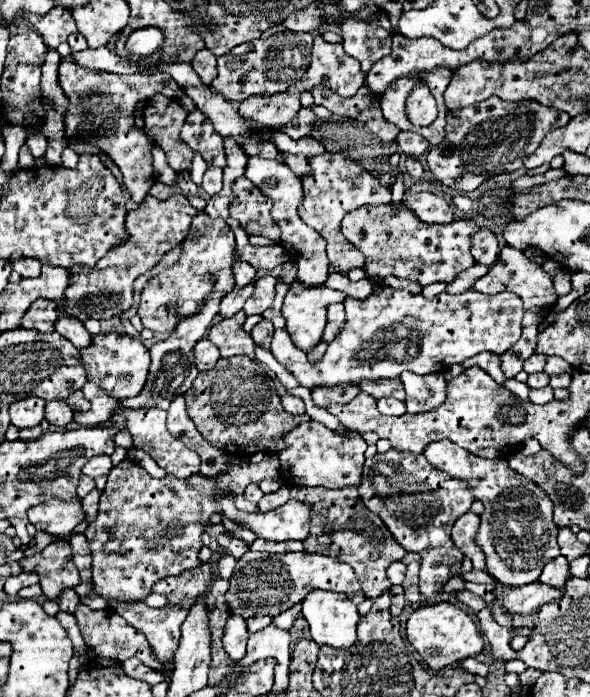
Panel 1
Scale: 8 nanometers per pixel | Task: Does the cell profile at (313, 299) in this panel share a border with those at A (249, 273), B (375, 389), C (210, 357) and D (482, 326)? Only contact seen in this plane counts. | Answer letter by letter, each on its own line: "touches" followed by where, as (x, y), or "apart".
A: apart
B: apart
C: apart
D: touches (293, 341)

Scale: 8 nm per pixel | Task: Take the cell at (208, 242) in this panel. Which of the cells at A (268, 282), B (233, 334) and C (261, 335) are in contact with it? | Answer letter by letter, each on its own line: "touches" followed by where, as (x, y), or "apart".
A: apart
B: apart
C: apart

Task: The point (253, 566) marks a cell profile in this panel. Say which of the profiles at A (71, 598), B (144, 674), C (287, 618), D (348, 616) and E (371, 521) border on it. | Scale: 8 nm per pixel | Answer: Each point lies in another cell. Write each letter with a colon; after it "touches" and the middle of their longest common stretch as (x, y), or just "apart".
A: apart
B: apart
C: touches (284, 610)
D: touches (330, 590)
E: touches (342, 561)

